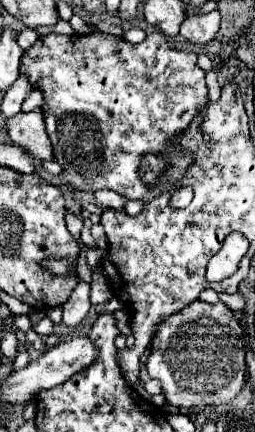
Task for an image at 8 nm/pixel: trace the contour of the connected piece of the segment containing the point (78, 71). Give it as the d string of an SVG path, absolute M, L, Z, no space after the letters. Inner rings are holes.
M89 33L89 35L43 35L23 51L19 73L29 79L29 83L43 93L43 117L47 125L49 139L53 143L55 161L63 167L63 177L77 189L97 191L111 189L125 199L139 199L149 203L153 197L169 191L175 185L181 185L181 177L187 171L189 163L193 163L191 153L171 151L171 171L161 177L157 187L145 187L139 179L139 157L145 151L161 151L167 149L171 139L183 131L197 109L205 105L207 85L205 71L197 67L197 55L187 51L175 51L167 45L163 33L149 33L143 43L131 45L121 37L109 33Z

